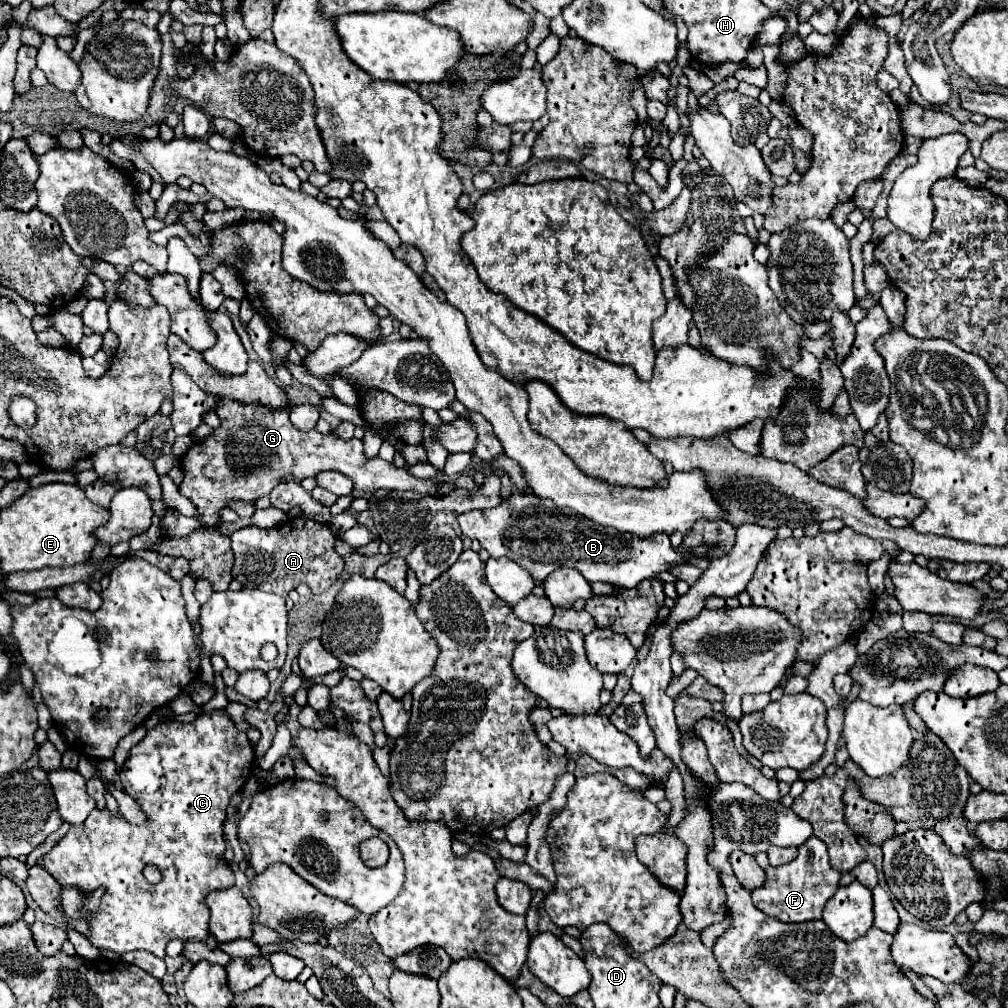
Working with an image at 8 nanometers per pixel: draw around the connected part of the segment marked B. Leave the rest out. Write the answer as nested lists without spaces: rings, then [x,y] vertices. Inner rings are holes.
[[[524,490],[512,492],[512,496],[496,508],[490,510],[470,510],[456,516],[464,536],[478,540],[482,548],[488,550],[492,558],[508,556],[534,580],[544,580],[558,568],[574,568],[588,582],[608,582],[624,588],[634,588],[646,578],[654,578],[660,572],[670,570],[672,566],[686,564],[690,558],[706,558],[712,552],[712,546],[700,544],[696,548],[674,548],[670,536],[664,532],[652,534],[648,538],[638,538],[632,534],[622,534],[614,528],[600,526],[574,510],[564,510],[554,506],[554,502],[536,498]],[[522,538],[530,538],[530,562],[524,562],[528,546],[522,544]]]

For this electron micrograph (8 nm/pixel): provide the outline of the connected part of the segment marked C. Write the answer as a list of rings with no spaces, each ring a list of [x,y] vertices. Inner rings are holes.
[[[214,710],[214,712],[208,712],[208,714],[200,714],[196,716],[192,722],[184,724],[184,722],[162,722],[158,724],[156,728],[152,728],[142,742],[138,742],[136,746],[132,746],[126,762],[122,764],[120,768],[120,782],[122,782],[122,790],[134,798],[138,804],[140,804],[140,810],[144,812],[144,816],[148,818],[148,824],[144,826],[134,826],[134,824],[128,824],[120,812],[112,814],[110,810],[98,810],[94,808],[90,812],[90,816],[86,818],[84,824],[80,826],[70,826],[68,834],[46,854],[38,860],[38,866],[42,866],[48,874],[52,874],[62,886],[72,886],[76,888],[80,894],[90,894],[94,888],[92,886],[106,886],[106,894],[102,896],[100,900],[100,910],[94,918],[88,918],[88,926],[90,926],[90,932],[88,932],[88,940],[92,946],[100,948],[100,950],[112,950],[116,954],[124,954],[124,952],[130,952],[130,950],[148,950],[152,952],[154,956],[158,958],[164,958],[166,956],[166,944],[174,938],[178,940],[206,940],[208,938],[208,918],[210,918],[210,912],[204,904],[204,898],[212,892],[212,890],[222,890],[222,888],[230,888],[234,884],[234,872],[232,868],[228,866],[228,862],[224,860],[224,852],[226,852],[226,842],[224,842],[224,832],[222,832],[222,826],[224,826],[224,818],[226,818],[226,808],[230,804],[230,798],[242,790],[248,774],[250,774],[250,768],[254,764],[254,748],[250,744],[250,740],[246,742],[246,732],[238,732],[234,722],[230,720],[230,716],[224,712],[224,710]],[[146,864],[154,864],[160,874],[162,874],[162,880],[158,884],[150,884],[144,874],[142,874],[142,868]]]

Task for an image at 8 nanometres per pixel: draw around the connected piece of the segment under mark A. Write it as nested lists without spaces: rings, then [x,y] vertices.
[[[304,516],[292,518],[292,520],[284,522],[282,526],[268,528],[268,530],[258,528],[258,526],[246,526],[246,528],[232,532],[230,538],[232,538],[232,550],[234,550],[232,576],[246,588],[258,588],[262,592],[272,592],[272,594],[286,598],[290,590],[294,590],[300,582],[304,582],[310,586],[310,590],[314,594],[320,594],[320,592],[326,592],[340,578],[340,574],[344,570],[342,556],[336,554],[336,550],[332,550],[332,540],[336,540],[336,536],[332,534],[330,526],[312,522],[310,518],[304,518]]]

